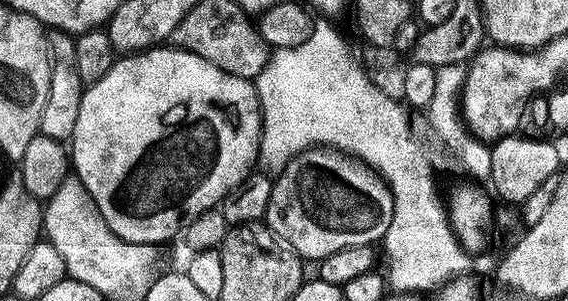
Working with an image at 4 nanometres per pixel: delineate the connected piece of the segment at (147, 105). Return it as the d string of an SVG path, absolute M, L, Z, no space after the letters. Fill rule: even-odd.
M159 45L150 47L147 51L136 51L123 54L115 58L112 69L104 73L94 83L83 90L80 101L80 117L76 117L76 129L68 140L68 150L73 174L82 182L84 189L92 197L96 209L104 217L108 229L116 233L129 243L153 243L162 245L165 239L170 239L174 234L181 232L187 223L191 223L200 213L215 210L222 199L240 181L255 170L258 162L258 142L262 136L262 106L258 100L257 86L244 77L236 77L232 73L224 73L212 61L204 61L204 57L196 57L196 53L181 51L173 45Z

